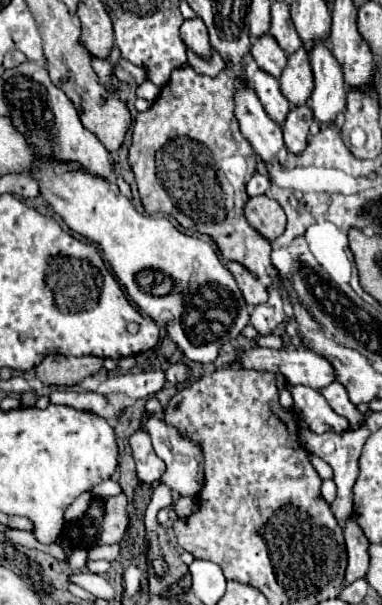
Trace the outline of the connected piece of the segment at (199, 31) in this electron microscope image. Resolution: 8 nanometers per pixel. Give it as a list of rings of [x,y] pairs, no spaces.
[[[197,17],[197,19],[187,19],[181,25],[181,39],[185,43],[187,49],[191,49],[195,55],[209,59],[213,53],[213,47],[209,43],[209,35],[207,35],[207,27],[205,23]]]

